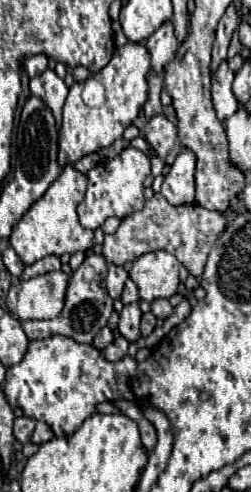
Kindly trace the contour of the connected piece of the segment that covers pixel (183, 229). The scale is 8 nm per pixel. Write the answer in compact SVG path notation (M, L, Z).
M154 194L150 200L146 200L142 210L126 216L120 222L120 228L104 238L102 254L110 264L122 266L126 262L134 262L138 256L146 252L166 250L174 254L188 268L192 276L198 278L202 276L210 248L214 246L216 238L224 232L224 228L226 228L226 218L222 212L206 210L196 203L172 206L166 202L162 194Z

